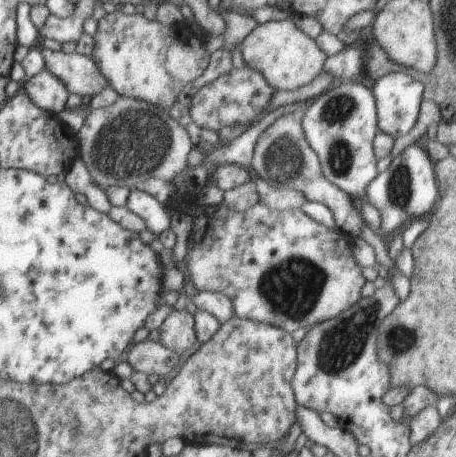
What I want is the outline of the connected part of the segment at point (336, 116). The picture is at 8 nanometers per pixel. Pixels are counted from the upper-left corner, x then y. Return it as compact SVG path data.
M360 79L330 86L311 101L302 116L301 126L307 144L317 154L325 178L349 196L358 197L362 201L362 213L368 219L368 226L379 230L380 214L369 202L368 196L368 184L378 175L378 160L374 151L378 122L372 90L365 87Z

